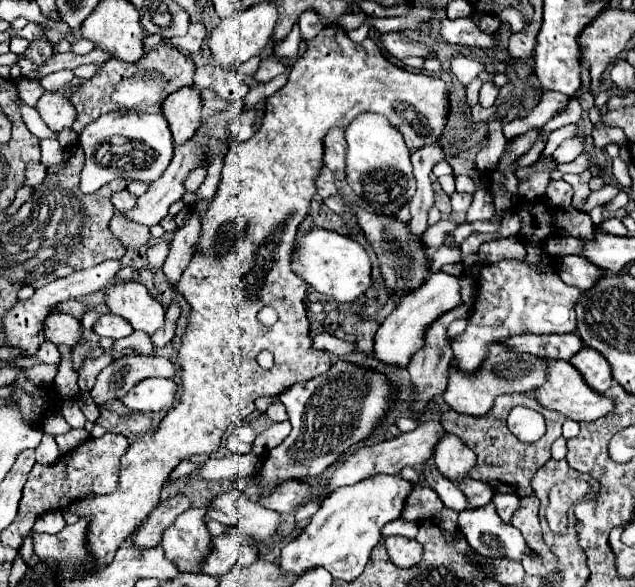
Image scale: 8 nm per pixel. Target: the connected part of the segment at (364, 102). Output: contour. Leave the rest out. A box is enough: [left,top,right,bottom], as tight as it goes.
[69,23,447,565]

